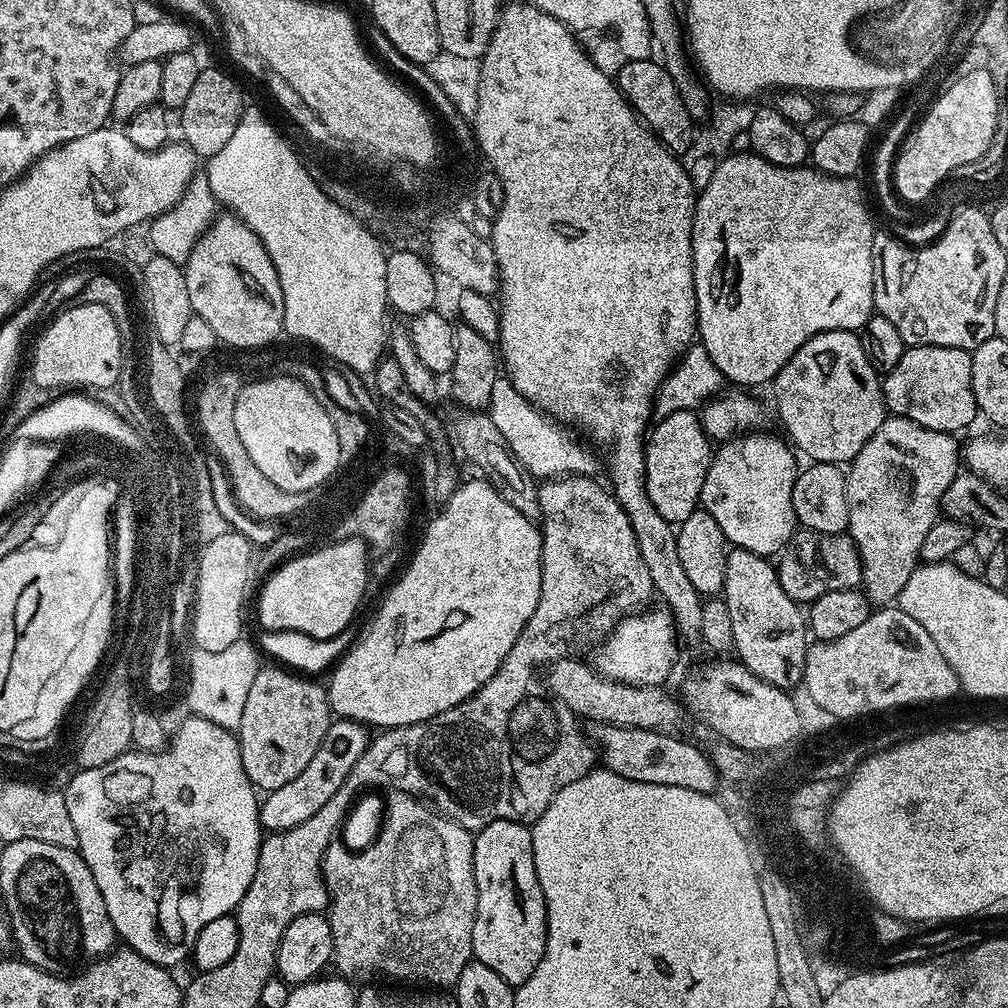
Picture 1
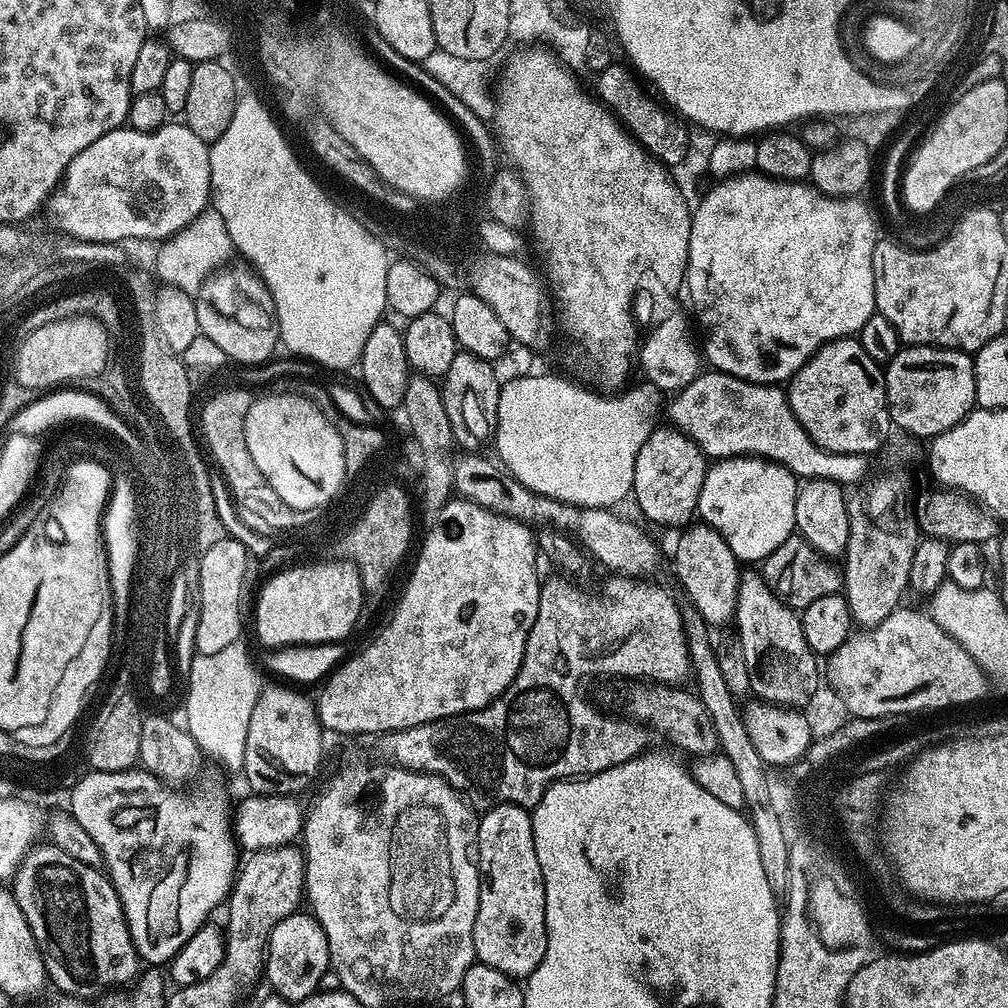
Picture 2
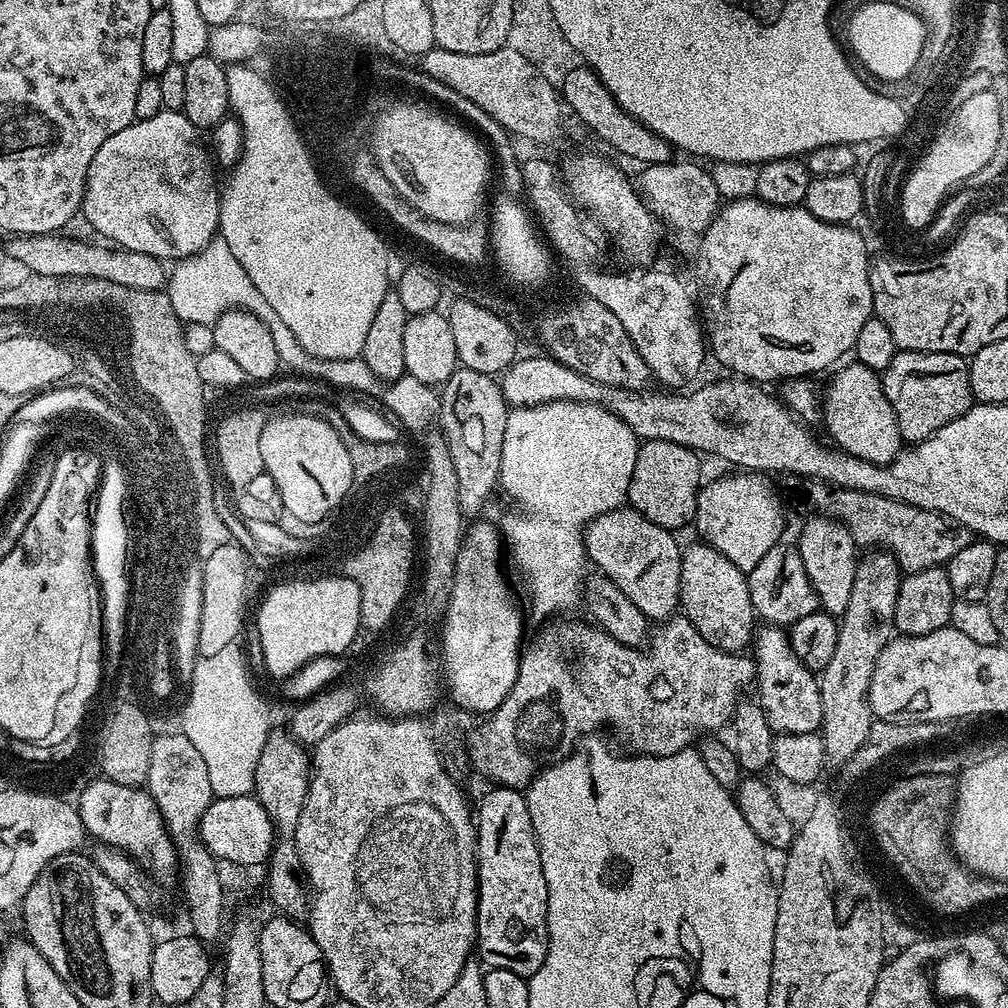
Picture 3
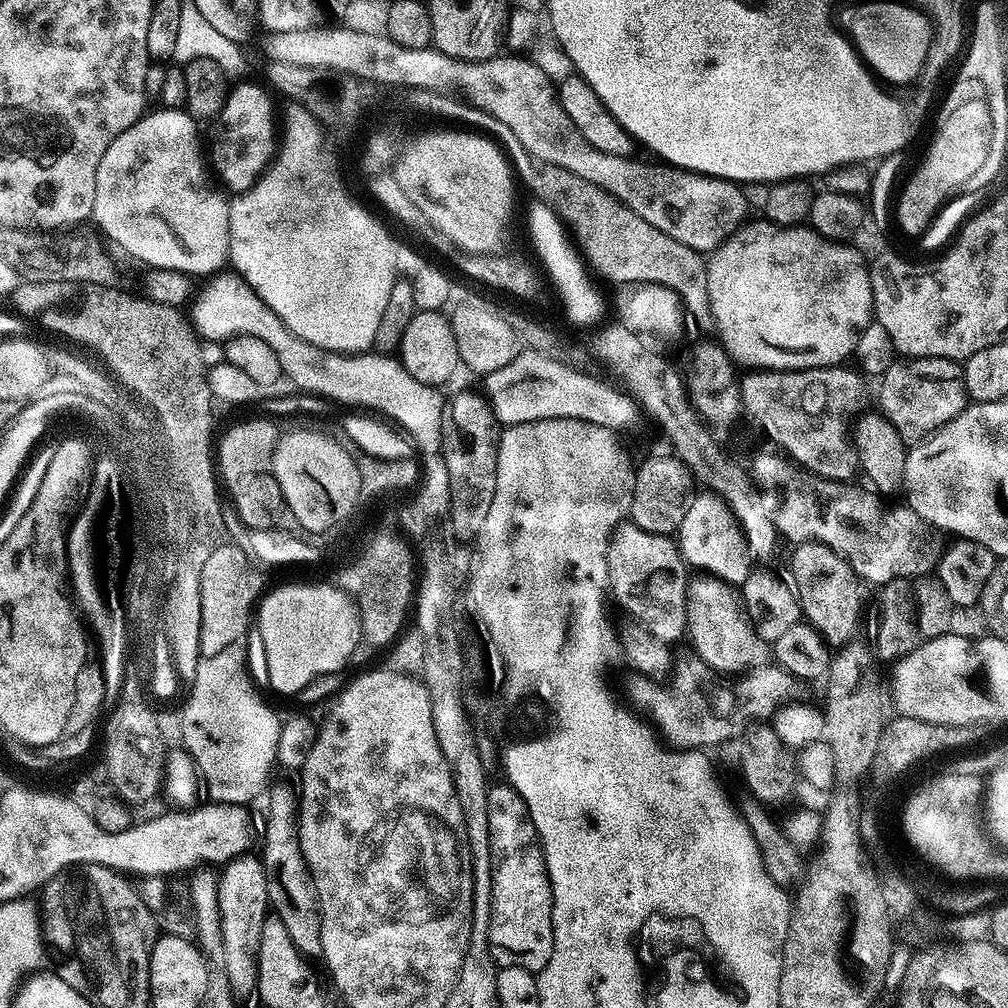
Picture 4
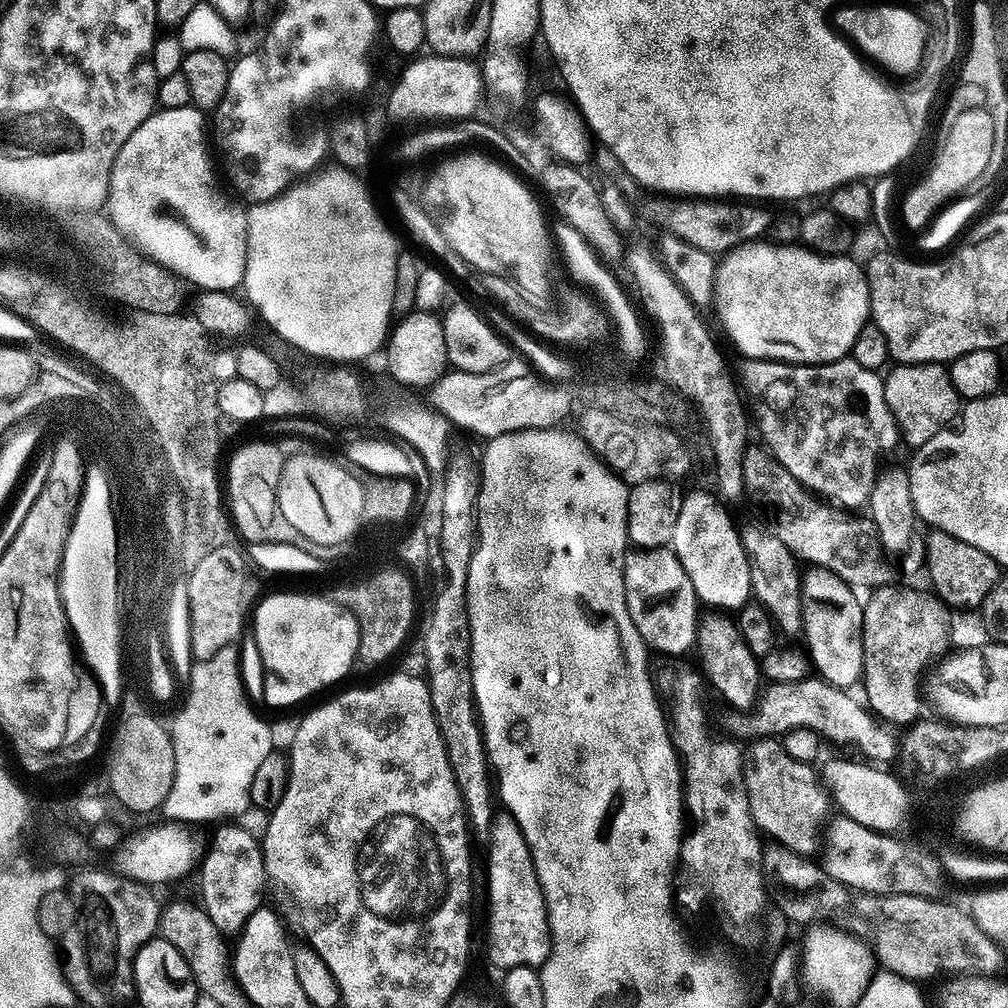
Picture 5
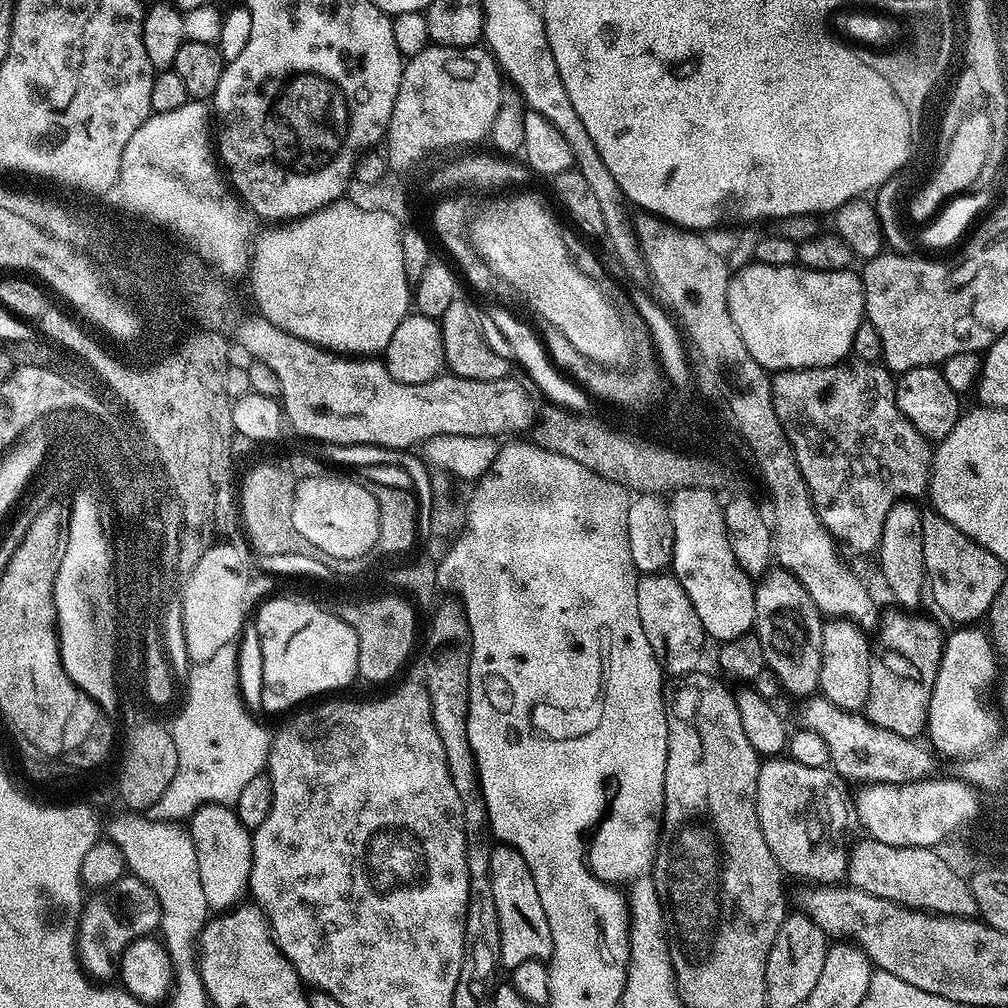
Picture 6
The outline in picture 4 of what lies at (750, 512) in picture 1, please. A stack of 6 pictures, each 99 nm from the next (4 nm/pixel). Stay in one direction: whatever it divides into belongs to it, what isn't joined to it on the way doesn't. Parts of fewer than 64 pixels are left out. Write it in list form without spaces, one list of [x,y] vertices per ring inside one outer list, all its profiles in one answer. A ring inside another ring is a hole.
[[[701,491],[699,494],[693,495],[688,501],[688,509],[684,511],[682,518],[682,526],[678,533],[678,543],[680,552],[684,555],[684,563],[693,569],[699,570],[701,573],[716,576],[719,580],[733,586],[742,586],[748,580],[750,571],[750,559],[748,556],[747,542],[744,539],[744,532],[740,528],[739,522],[734,514],[728,509],[727,502],[712,491]]]

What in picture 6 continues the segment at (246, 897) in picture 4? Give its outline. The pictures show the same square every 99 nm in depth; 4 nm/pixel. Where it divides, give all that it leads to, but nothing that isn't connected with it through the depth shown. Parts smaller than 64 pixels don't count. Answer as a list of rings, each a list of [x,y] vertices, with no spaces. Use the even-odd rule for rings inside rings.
[[[212,803],[202,804],[192,813],[187,831],[192,836],[209,909],[228,910],[239,905],[248,892],[252,865],[252,832],[242,826],[229,805]]]

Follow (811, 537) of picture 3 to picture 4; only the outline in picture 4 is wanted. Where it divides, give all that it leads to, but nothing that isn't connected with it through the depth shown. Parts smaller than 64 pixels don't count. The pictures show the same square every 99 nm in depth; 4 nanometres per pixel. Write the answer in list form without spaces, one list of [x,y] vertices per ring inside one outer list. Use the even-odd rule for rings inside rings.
[[[798,544],[791,551],[791,583],[794,585],[795,597],[800,601],[803,619],[816,628],[826,645],[847,645],[847,640],[855,634],[860,624],[860,577],[825,544]]]

